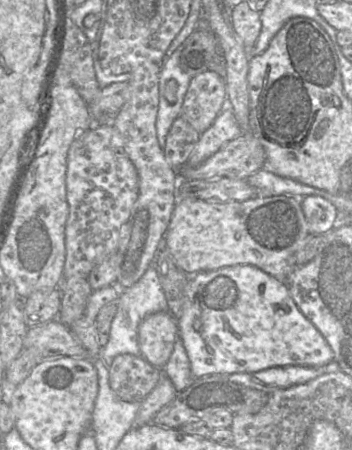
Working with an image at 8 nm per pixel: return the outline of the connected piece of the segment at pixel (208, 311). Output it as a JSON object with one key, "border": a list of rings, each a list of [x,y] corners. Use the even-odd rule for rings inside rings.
{"border":[[[233,265],[209,272],[200,272],[188,277],[184,292],[183,313],[178,319],[178,337],[182,339],[190,360],[195,378],[213,374],[232,374],[238,372],[257,372],[275,366],[320,367],[334,361],[334,353],[316,326],[301,312],[291,297],[288,285],[253,265]]]}

